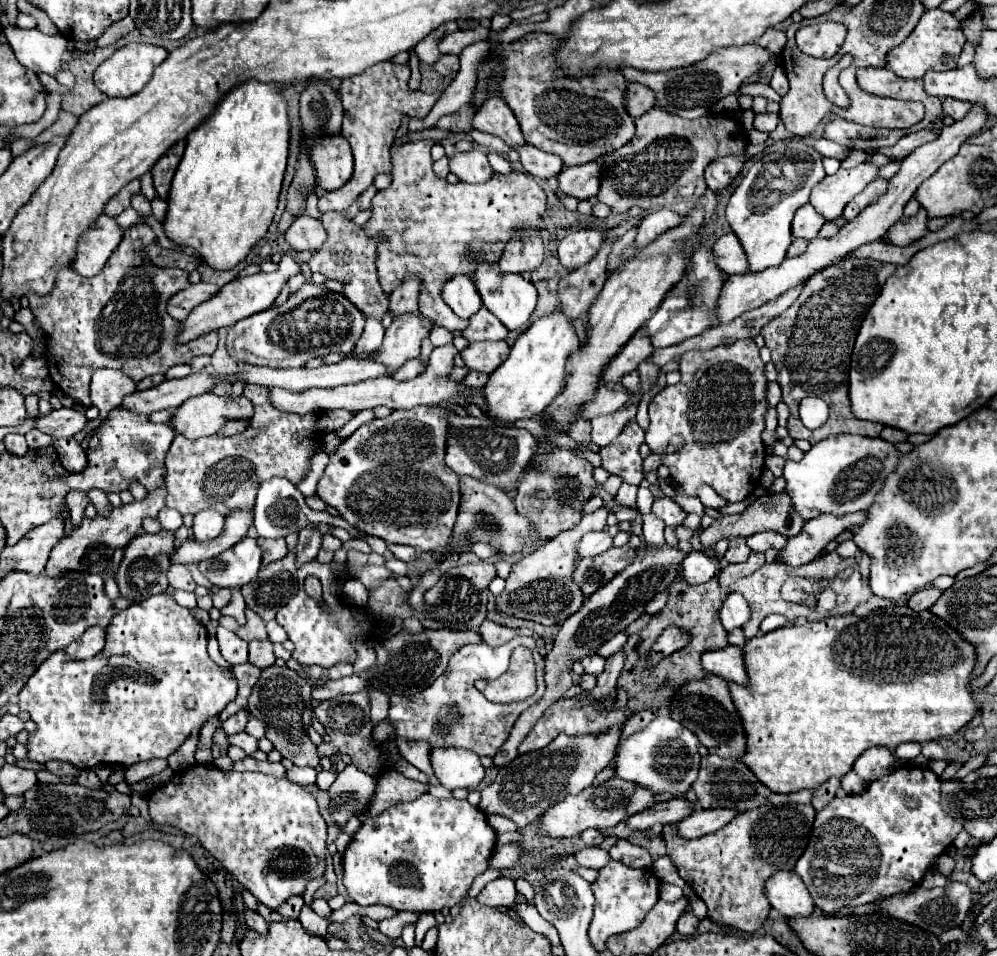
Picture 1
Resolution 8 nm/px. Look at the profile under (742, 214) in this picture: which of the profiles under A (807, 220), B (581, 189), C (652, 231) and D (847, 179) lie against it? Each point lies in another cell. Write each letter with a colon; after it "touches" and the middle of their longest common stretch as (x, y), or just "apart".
A: touches (793, 217)
B: apart
C: apart
D: touches (814, 187)

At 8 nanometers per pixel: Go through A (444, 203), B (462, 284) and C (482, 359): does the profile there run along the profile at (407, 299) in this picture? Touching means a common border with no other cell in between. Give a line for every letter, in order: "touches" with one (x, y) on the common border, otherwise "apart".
A: touches (419, 289)
B: apart
C: apart

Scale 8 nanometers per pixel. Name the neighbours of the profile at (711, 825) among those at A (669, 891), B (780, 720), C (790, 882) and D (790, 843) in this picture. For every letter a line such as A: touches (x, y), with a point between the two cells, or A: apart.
A: apart
B: apart
C: apart
D: touches (704, 834)

